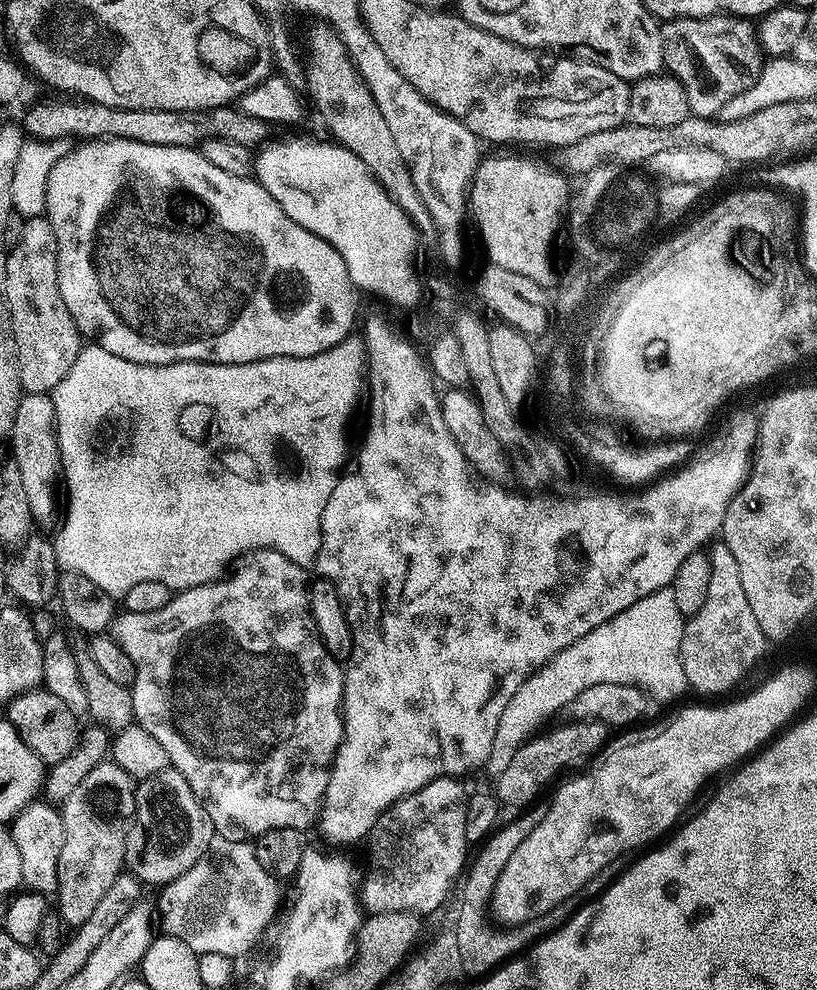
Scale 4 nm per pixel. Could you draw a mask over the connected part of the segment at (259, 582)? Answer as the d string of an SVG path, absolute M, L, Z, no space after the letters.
M253 548L235 561L234 571L212 584L203 584L177 591L162 610L151 614L134 614L121 611L114 621L114 639L120 649L134 662L132 689L132 714L135 723L140 724L166 750L168 763L190 782L190 790L202 802L215 835L230 838L234 842L252 842L268 830L283 827L310 829L320 818L320 808L324 805L326 786L332 774L332 762L340 743L344 740L344 668L327 652L316 629L309 604L310 580L305 569L299 568L286 554L273 548Z

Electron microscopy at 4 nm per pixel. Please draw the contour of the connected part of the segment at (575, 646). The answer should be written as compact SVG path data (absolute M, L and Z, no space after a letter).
M670 586L660 588L656 592L651 592L646 598L634 602L634 606L619 612L613 620L607 620L602 626L590 630L586 638L578 638L578 642L566 646L566 650L559 652L549 664L542 665L530 678L526 678L526 682L522 682L518 694L510 698L510 706L502 710L498 730L494 734L494 746L490 746L490 758L486 765L489 777L500 776L502 770L506 770L506 765L514 758L514 754L518 754L520 747L537 735L545 724L553 719L551 716L555 712L562 711L567 704L575 705L580 699L582 690L590 686L598 686L598 682L637 684L653 701L676 700L683 692L687 693L688 679L682 670L680 657L680 639L684 633L685 619L686 617L678 610L678 605L674 602L674 590Z

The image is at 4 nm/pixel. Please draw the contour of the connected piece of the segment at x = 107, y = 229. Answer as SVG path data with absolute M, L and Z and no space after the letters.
M90 140L81 143L66 153L51 170L45 204L48 221L54 226L56 241L58 242L58 284L62 290L62 300L66 302L66 310L70 310L81 337L85 341L94 342L95 347L102 350L110 350L110 354L118 354L118 358L126 358L135 364L177 364L183 360L201 360L203 364L249 364L250 362L282 358L283 356L286 358L306 358L314 354L322 354L326 350L338 346L338 342L342 342L346 337L353 335L355 328L352 327L355 324L357 327L358 316L356 320L356 311L360 308L359 298L361 299L361 297L358 295L356 283L350 278L350 270L346 270L346 262L342 262L342 254L338 254L338 250L334 250L334 246L330 246L330 242L326 242L322 238L310 234L310 230L298 226L298 222L294 222L294 218L290 218L290 214L286 214L286 210L282 210L282 206L278 206L278 202L274 202L274 198L270 198L270 194L255 178L226 174L226 170L218 170L218 166L206 162L206 158L202 158L202 154L196 148L146 146L146 142L130 142L129 140Z

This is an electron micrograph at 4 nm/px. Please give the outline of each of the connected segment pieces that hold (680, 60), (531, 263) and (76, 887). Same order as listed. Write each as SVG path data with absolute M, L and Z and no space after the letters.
M717 14L702 18L663 21L660 33L664 43L664 68L686 90L690 113L715 117L742 90L750 90L766 59L756 38L756 24L742 16Z
M485 155L480 163L476 165L476 173L473 174L471 183L468 186L466 195L466 212L476 223L476 228L480 231L480 236L484 239L484 248L488 251L487 259L498 266L506 266L506 270L514 270L514 274L526 274L526 278L534 278L534 282L543 284L549 281L547 264L548 238L552 234L556 224L556 212L560 212L560 205L569 198L570 180L563 171L559 172L556 168L551 168L544 160L535 160L532 156L488 156Z
M105 758L101 764L94 766L82 782L74 789L74 794L62 802L59 809L64 827L64 841L62 842L62 854L58 854L58 882L54 893L54 904L69 929L75 930L82 926L90 913L98 907L98 901L110 890L114 878L118 878L125 871L124 855L128 845L128 835L132 829L132 821L136 815L136 786L126 770Z

